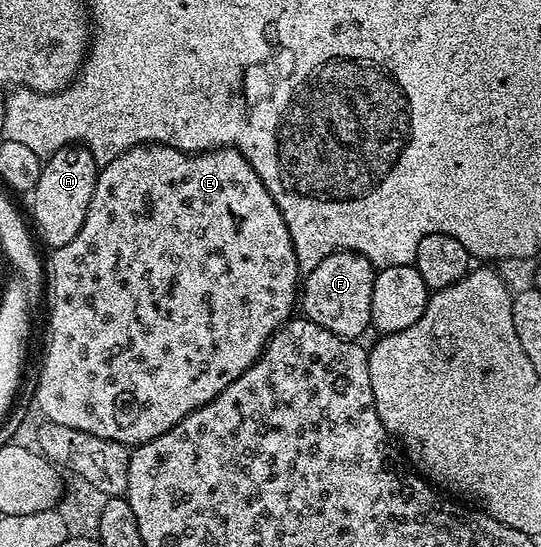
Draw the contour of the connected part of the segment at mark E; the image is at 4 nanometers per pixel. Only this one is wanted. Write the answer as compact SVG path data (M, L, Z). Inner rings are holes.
M139 144L135 148L125 150L125 154L113 158L113 162L100 167L97 186L93 190L93 198L89 202L89 210L85 214L85 226L81 226L81 230L77 230L73 242L65 242L65 246L54 249L50 255L51 257L46 257L45 260L47 308L51 311L47 316L47 353L43 356L43 369L39 372L39 385L35 388L35 404L39 407L44 421L52 420L57 422L57 426L73 426L73 430L85 430L85 434L97 434L97 438L109 438L113 442L121 442L128 446L138 446L165 434L170 428L177 426L177 422L181 422L181 418L185 418L193 410L213 402L213 398L217 398L217 394L221 394L221 390L225 390L225 386L229 386L229 382L237 382L237 378L241 378L241 374L245 374L245 370L249 370L249 366L253 366L253 362L259 360L260 354L263 353L264 348L271 340L271 335L292 319L294 312L291 311L294 308L296 311L297 291L301 284L299 263L295 247L289 238L289 228L285 226L285 218L281 218L281 212L277 210L277 204L273 202L269 190L265 190L261 178L257 178L257 170L253 170L253 166L249 166L249 162L236 148L212 148L210 152L182 152L173 146L164 144Z

